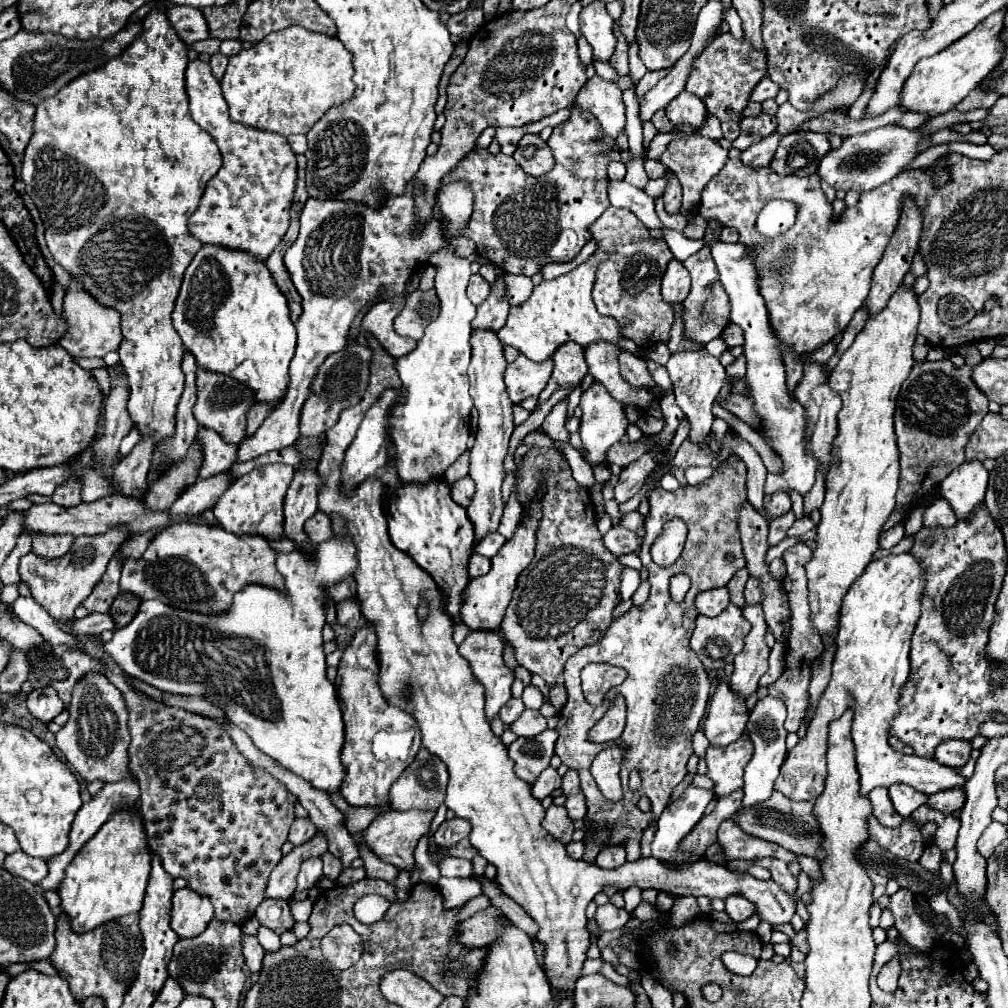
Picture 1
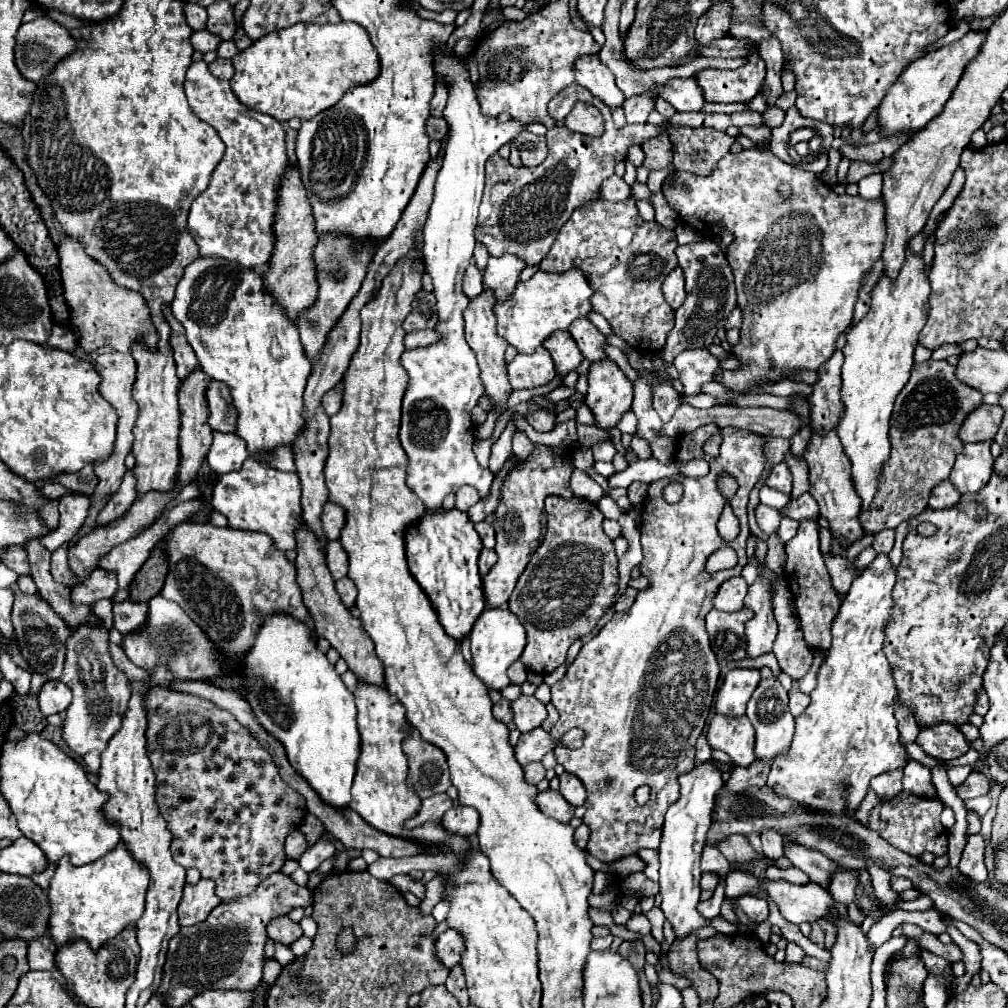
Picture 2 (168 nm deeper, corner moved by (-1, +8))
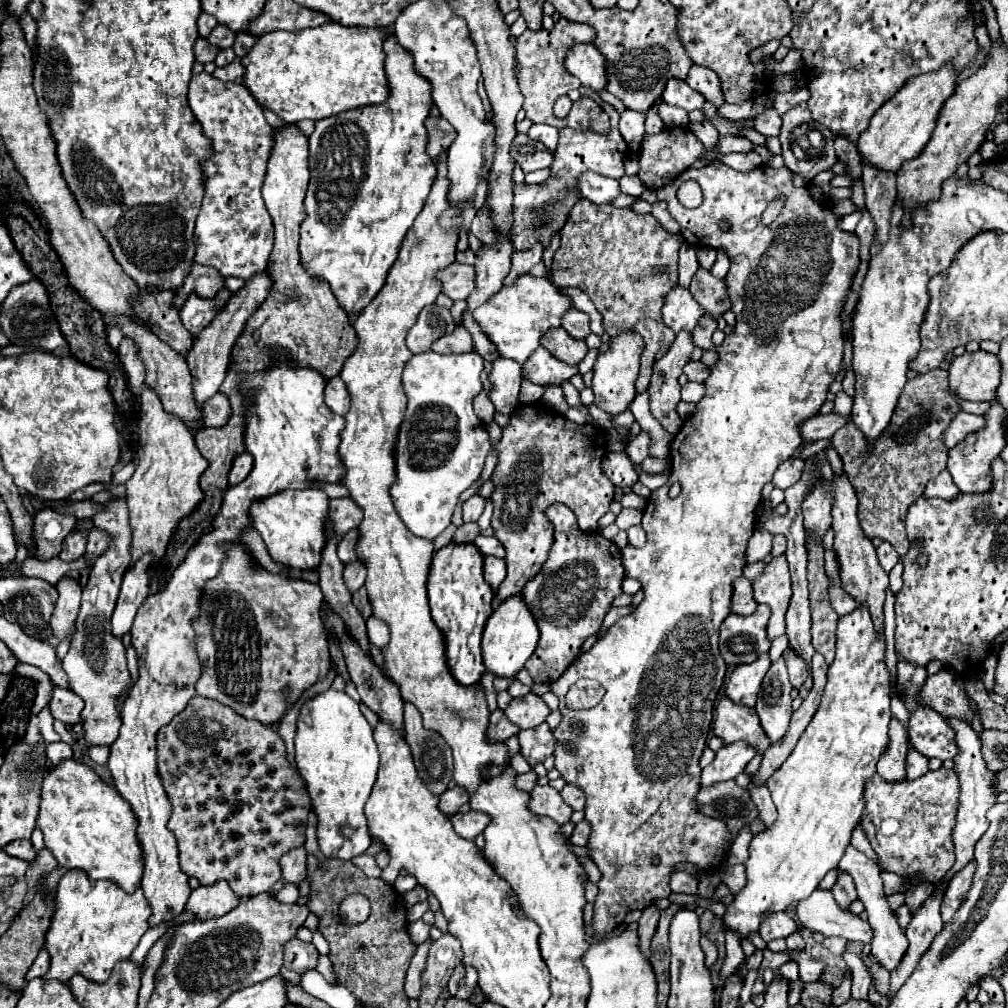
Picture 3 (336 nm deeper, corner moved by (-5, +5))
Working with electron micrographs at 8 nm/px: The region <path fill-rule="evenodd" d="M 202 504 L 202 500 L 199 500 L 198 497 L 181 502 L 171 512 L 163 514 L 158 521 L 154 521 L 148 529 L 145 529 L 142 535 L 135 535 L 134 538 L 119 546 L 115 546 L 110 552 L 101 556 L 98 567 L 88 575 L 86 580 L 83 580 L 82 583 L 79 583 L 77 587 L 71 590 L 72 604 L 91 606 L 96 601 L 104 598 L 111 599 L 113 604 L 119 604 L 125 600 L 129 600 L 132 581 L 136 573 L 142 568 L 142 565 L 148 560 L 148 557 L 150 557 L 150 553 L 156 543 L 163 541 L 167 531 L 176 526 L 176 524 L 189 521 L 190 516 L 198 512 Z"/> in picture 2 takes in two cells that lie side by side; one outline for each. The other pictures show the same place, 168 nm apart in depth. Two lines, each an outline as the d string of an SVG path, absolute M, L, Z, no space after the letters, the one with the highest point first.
M198 497L181 502L176 505L171 512L163 514L158 521L154 521L148 529L145 529L145 532L143 532L142 535L135 535L134 538L131 538L119 546L115 546L110 550L110 552L101 556L100 561L98 562L98 567L102 568L102 571L115 575L115 579L117 579L118 589L116 590L114 597L111 598L113 604L119 604L125 600L129 600L132 581L134 580L136 573L138 573L140 568L142 568L142 565L144 565L146 560L148 560L148 557L150 557L150 553L156 543L163 541L167 531L176 526L176 524L179 522L189 521L190 516L198 512L198 509L202 507L202 504L202 500L199 500Z
M97 567L86 580L71 590L71 601L75 605L94 605L96 601L114 597L117 586L115 575Z

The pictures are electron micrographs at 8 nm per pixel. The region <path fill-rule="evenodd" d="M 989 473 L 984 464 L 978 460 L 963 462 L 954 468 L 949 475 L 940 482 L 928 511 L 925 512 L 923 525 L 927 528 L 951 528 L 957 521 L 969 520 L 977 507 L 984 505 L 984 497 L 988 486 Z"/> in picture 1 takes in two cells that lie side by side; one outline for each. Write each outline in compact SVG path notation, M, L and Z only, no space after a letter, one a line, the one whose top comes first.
M978 460L963 462L940 482L938 496L945 498L958 521L969 520L977 507L984 505L989 473Z
M937 495L925 512L923 525L927 528L951 528L957 521L957 515L951 509L949 502Z

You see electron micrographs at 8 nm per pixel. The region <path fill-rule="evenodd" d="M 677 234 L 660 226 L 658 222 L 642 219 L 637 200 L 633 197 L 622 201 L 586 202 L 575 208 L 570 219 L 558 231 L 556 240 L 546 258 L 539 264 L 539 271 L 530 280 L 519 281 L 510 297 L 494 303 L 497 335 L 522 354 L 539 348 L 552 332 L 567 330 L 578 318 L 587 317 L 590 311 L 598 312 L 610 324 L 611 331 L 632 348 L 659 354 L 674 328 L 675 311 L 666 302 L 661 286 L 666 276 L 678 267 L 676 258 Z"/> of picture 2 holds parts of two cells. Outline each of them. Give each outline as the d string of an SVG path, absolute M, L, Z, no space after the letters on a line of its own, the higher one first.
M629 197L622 201L598 199L574 209L570 219L558 231L550 253L540 262L539 271L561 273L571 268L578 269L593 290L590 296L592 311L606 319L614 335L622 338L632 348L659 354L675 324L675 311L666 302L661 286L666 276L678 267L675 254L678 245L675 230L666 229L658 222L642 219L635 198Z
M571 268L561 273L546 273L538 271L530 280L519 281L510 297L506 300L494 303L493 310L497 321L497 335L501 336L506 343L522 354L530 354L535 348L539 348L552 332L567 330L578 318L587 317L592 306L590 296L593 290L587 283L586 277L578 269Z

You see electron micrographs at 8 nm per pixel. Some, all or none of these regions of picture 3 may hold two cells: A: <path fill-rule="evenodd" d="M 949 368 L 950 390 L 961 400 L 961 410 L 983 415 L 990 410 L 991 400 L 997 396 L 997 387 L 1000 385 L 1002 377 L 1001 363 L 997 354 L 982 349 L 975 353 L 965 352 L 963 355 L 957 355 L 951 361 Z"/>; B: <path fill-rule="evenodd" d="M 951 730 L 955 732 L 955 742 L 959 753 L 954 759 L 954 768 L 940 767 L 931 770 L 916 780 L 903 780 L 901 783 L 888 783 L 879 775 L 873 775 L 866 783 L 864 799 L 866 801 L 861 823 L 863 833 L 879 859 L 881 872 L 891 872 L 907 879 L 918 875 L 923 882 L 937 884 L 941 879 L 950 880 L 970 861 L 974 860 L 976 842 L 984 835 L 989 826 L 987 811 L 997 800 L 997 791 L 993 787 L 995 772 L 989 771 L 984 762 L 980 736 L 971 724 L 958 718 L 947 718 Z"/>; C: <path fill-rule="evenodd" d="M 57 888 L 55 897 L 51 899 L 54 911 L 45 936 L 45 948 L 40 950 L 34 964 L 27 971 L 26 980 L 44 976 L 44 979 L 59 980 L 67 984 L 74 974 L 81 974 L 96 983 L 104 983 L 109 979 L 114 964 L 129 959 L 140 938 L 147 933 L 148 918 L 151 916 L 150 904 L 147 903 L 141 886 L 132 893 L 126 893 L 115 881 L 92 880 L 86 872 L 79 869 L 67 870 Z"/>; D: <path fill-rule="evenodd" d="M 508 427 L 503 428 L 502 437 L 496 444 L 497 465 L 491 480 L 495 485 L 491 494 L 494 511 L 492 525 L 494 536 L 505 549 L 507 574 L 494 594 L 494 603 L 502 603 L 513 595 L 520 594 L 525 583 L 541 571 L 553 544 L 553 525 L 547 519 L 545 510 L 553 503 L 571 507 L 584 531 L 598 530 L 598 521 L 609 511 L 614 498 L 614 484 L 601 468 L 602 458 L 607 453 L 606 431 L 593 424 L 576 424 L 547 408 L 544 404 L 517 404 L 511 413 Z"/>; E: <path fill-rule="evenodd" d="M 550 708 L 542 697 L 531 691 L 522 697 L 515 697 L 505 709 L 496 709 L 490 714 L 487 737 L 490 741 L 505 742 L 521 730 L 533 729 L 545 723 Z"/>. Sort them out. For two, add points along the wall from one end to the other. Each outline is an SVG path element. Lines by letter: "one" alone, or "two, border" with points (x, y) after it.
A: two, border (961, 400), (976, 401), (990, 401)
B: two, border (953, 769), (959, 784), (955, 822), (951, 830), (954, 861), (943, 875), (944, 877)
C: two, border (45, 948), (49, 955), (50, 963), (44, 976)
D: one
E: two, border (503, 709), (503, 713), (521, 729)

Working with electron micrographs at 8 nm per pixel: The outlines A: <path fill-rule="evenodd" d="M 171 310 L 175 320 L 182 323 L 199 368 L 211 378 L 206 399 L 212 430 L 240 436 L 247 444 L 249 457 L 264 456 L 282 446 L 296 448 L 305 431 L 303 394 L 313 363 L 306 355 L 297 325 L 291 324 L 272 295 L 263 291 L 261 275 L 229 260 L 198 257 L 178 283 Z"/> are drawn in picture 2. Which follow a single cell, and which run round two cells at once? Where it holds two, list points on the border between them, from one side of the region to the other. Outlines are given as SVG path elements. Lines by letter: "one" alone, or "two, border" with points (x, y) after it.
A: two, border (211, 379), (218, 380), (229, 390), (230, 402), (235, 413), (235, 432)

